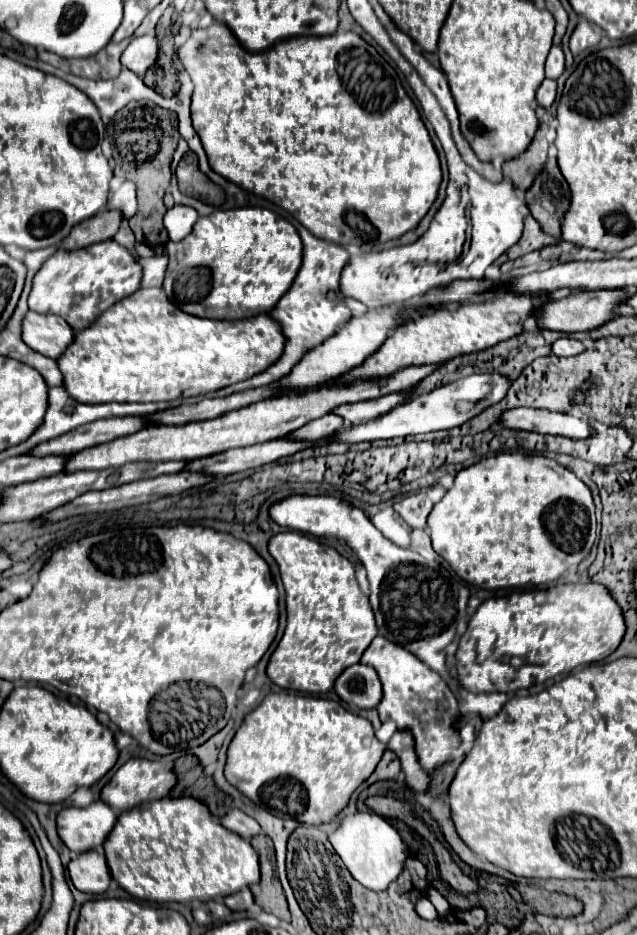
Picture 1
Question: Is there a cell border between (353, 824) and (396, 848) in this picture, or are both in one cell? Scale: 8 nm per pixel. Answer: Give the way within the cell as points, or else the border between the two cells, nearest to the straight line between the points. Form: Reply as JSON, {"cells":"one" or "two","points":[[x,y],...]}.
{"cells":"one","points":[[374,834]]}

